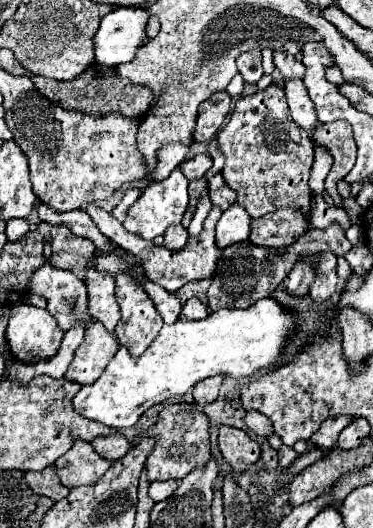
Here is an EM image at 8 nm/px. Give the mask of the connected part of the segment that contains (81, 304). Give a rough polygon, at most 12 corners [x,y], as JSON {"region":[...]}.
{"region":[[49,263],[27,293],[41,295],[61,331],[95,321],[85,283]]}

